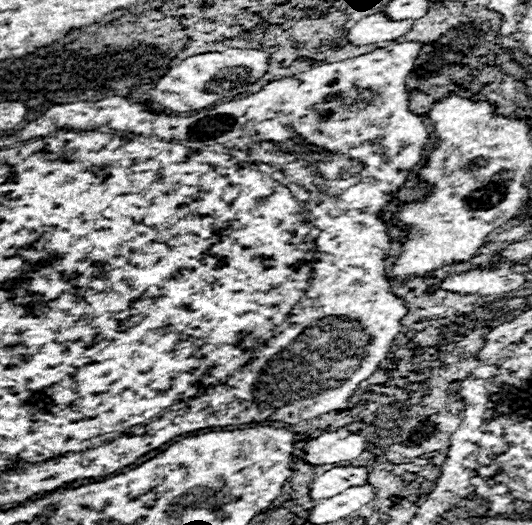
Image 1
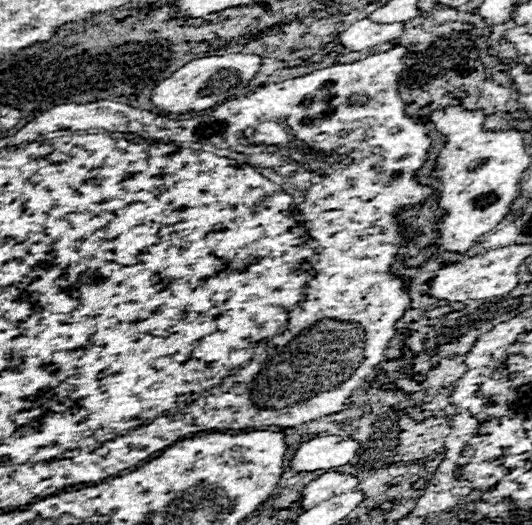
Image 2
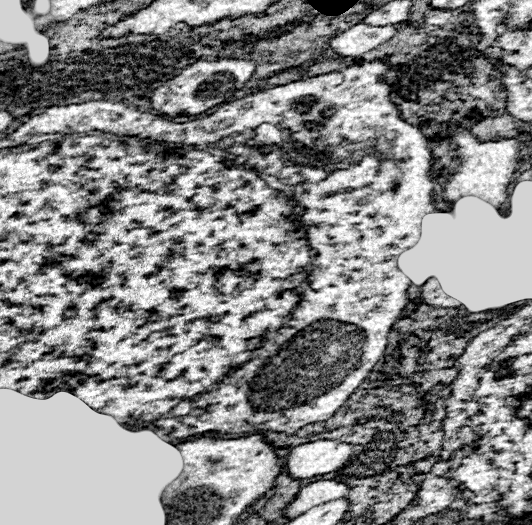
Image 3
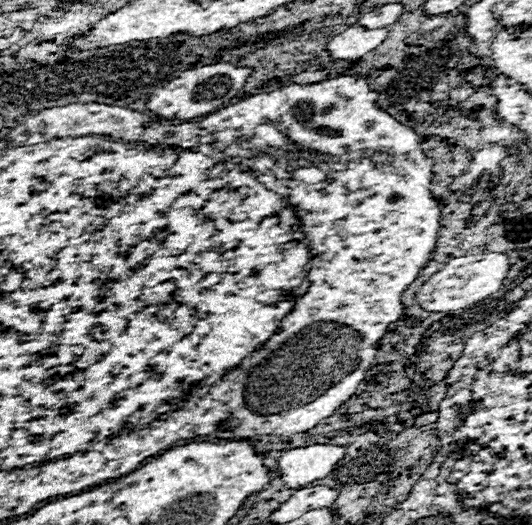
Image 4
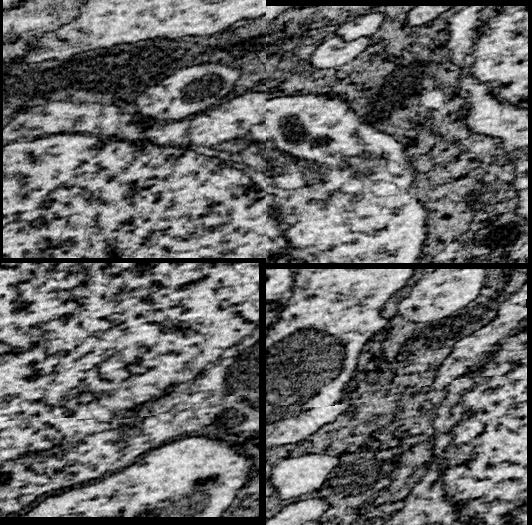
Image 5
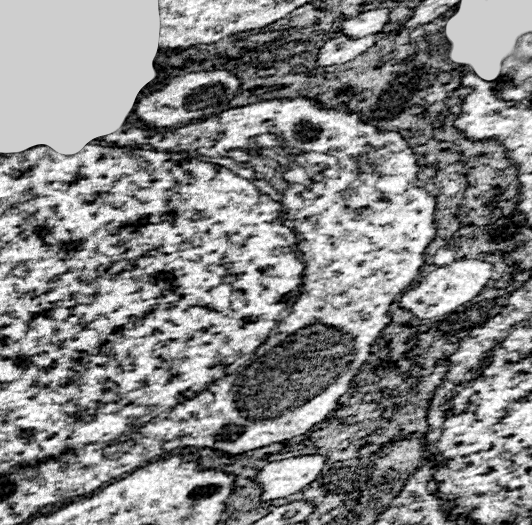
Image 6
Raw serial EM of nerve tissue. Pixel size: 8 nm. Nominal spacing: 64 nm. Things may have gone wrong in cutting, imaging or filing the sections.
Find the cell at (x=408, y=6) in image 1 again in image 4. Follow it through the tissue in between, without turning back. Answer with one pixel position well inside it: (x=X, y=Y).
(x=384, y=17)

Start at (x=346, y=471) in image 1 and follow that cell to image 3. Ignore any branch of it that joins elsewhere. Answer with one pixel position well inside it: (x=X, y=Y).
(x=321, y=492)

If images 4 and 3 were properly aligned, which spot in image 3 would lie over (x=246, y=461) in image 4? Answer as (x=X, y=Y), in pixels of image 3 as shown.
(x=246, y=461)

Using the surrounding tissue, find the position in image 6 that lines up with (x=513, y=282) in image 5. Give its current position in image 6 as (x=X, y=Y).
(x=527, y=275)

